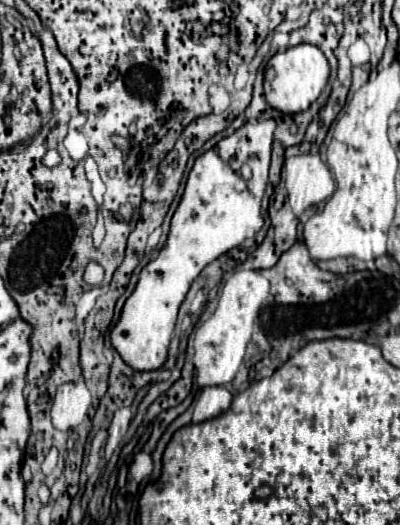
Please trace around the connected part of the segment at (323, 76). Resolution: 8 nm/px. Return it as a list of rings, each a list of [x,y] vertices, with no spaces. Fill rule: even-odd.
[[[302,43],[296,47],[288,47],[284,51],[278,51],[270,61],[268,61],[268,73],[270,77],[264,79],[264,95],[266,101],[280,113],[286,115],[294,115],[300,111],[306,111],[322,93],[322,89],[328,83],[330,77],[330,65],[324,57],[324,53],[320,53],[320,49],[316,49],[314,45]]]

